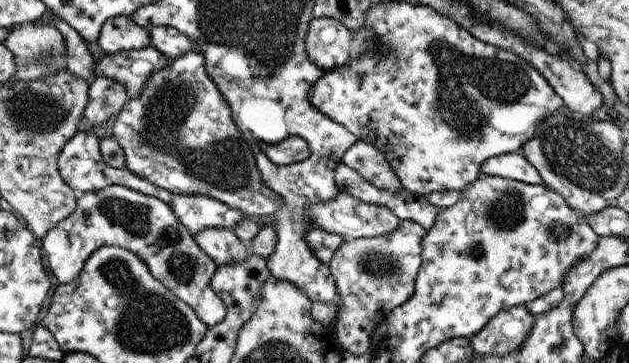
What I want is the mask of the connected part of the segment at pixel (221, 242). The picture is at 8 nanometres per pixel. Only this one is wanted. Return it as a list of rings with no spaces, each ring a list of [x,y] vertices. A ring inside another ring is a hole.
[[[205,228],[195,234],[195,239],[219,265],[237,263],[249,258],[249,246],[242,242],[233,228]]]

